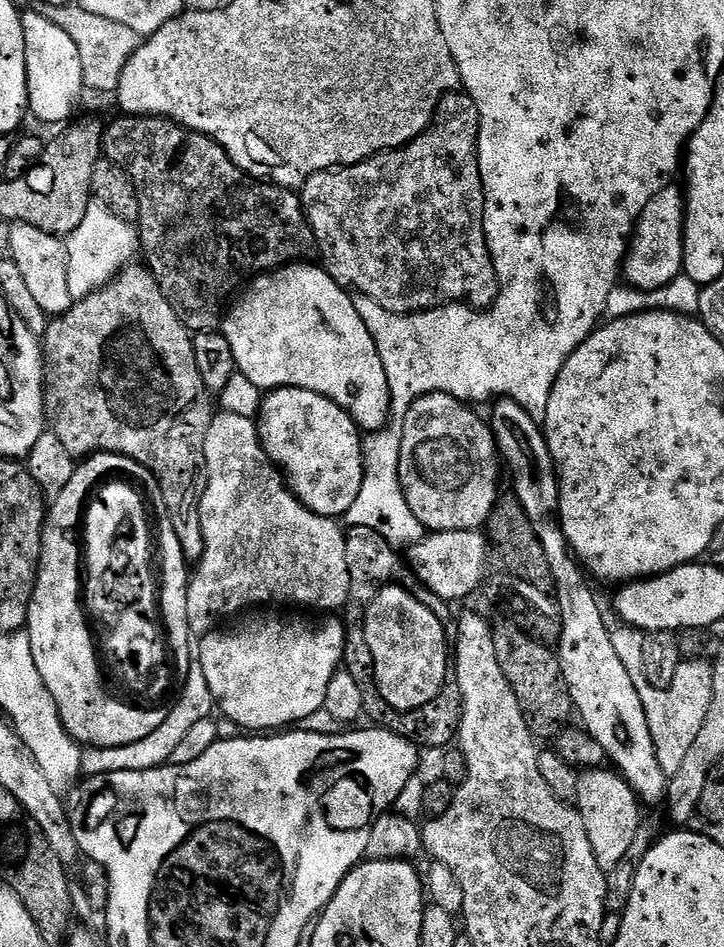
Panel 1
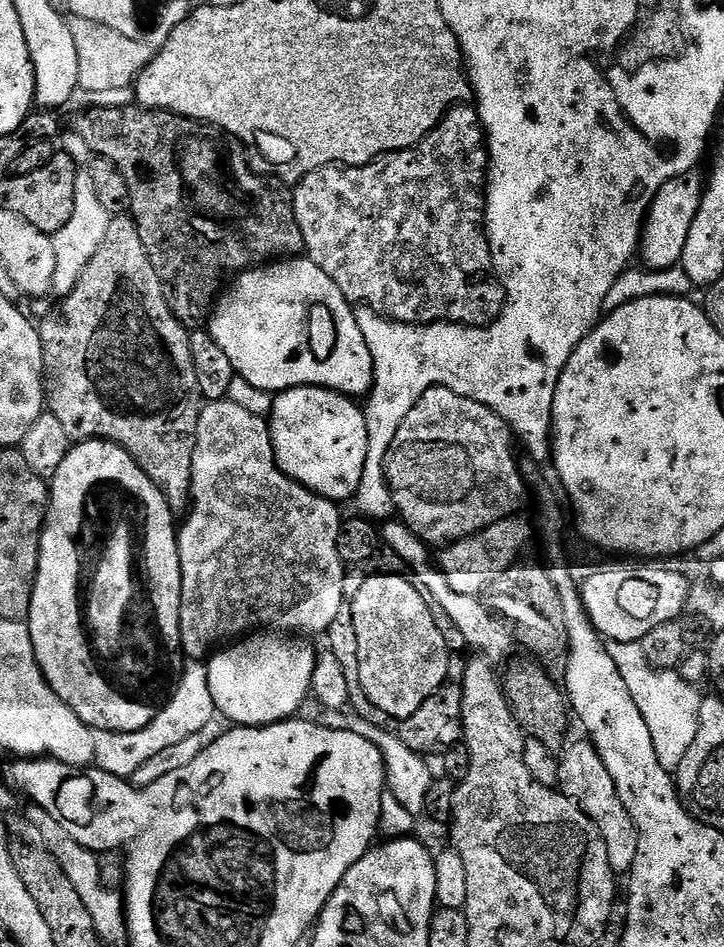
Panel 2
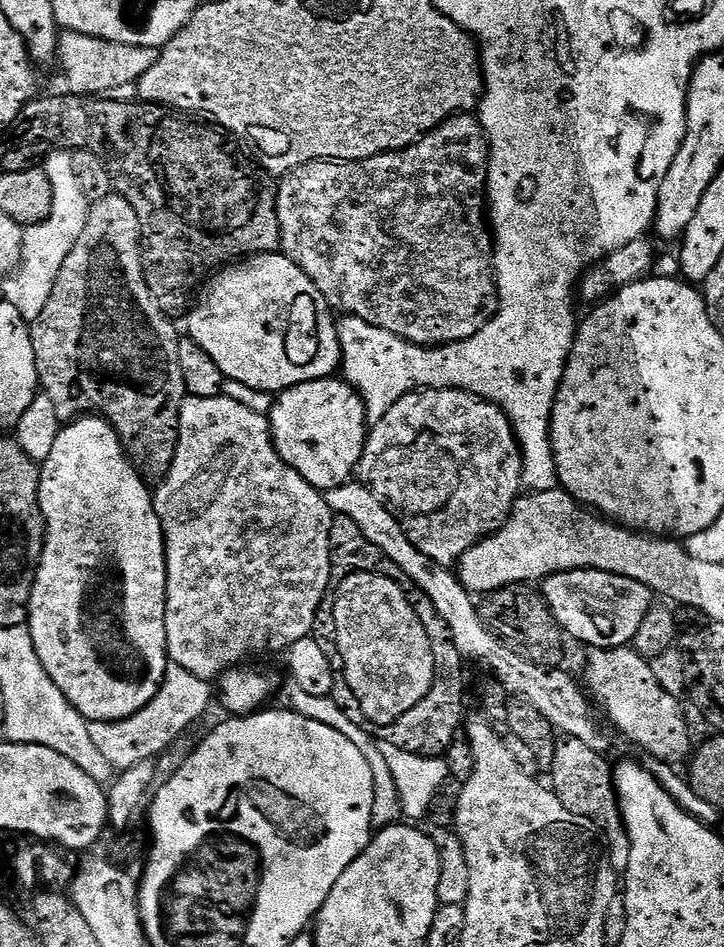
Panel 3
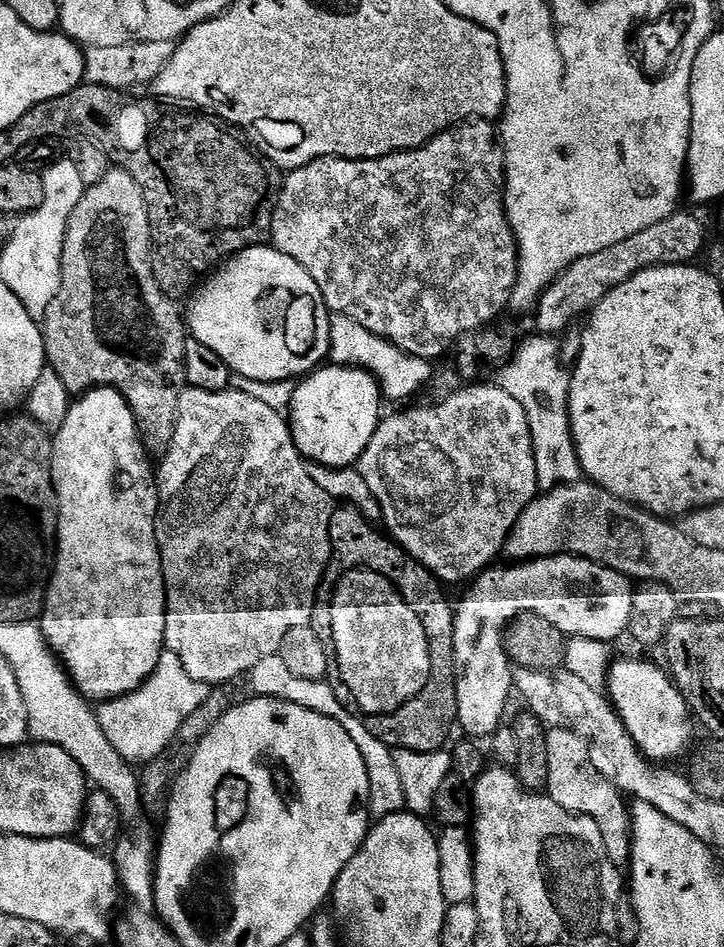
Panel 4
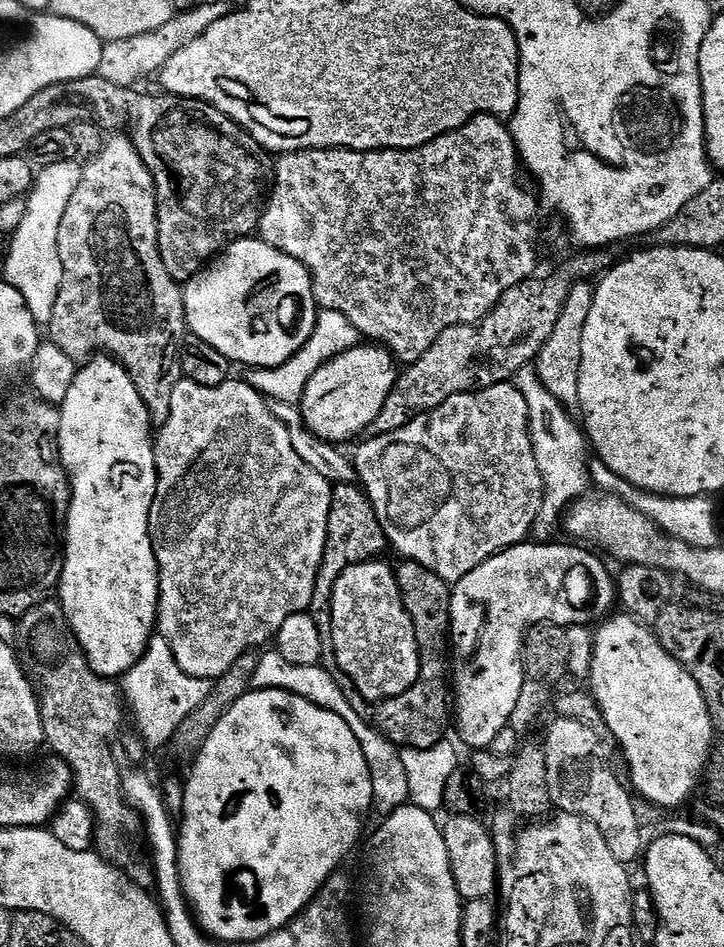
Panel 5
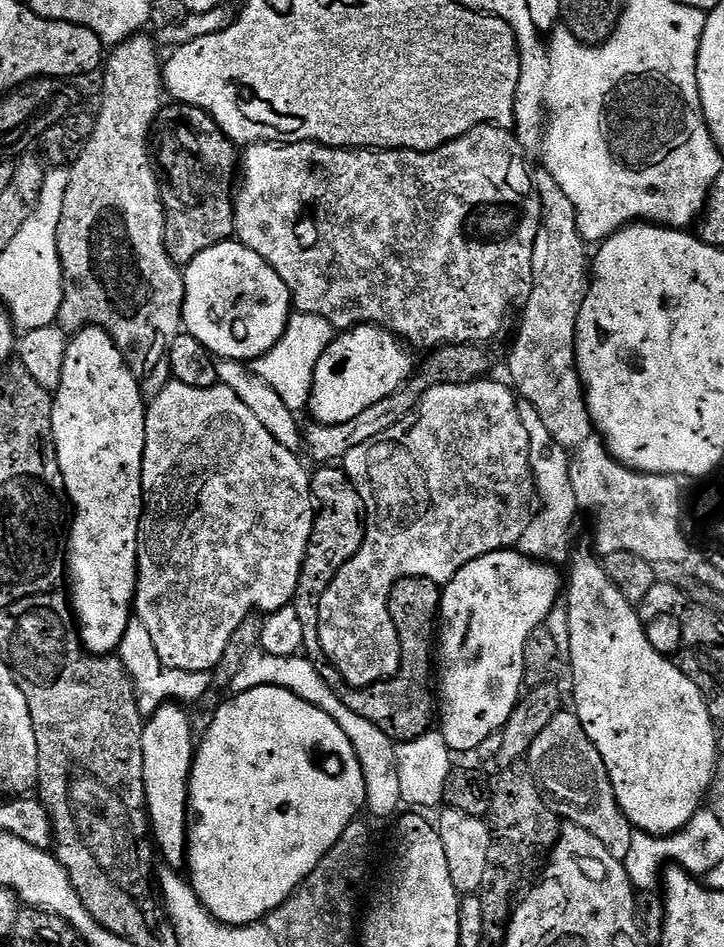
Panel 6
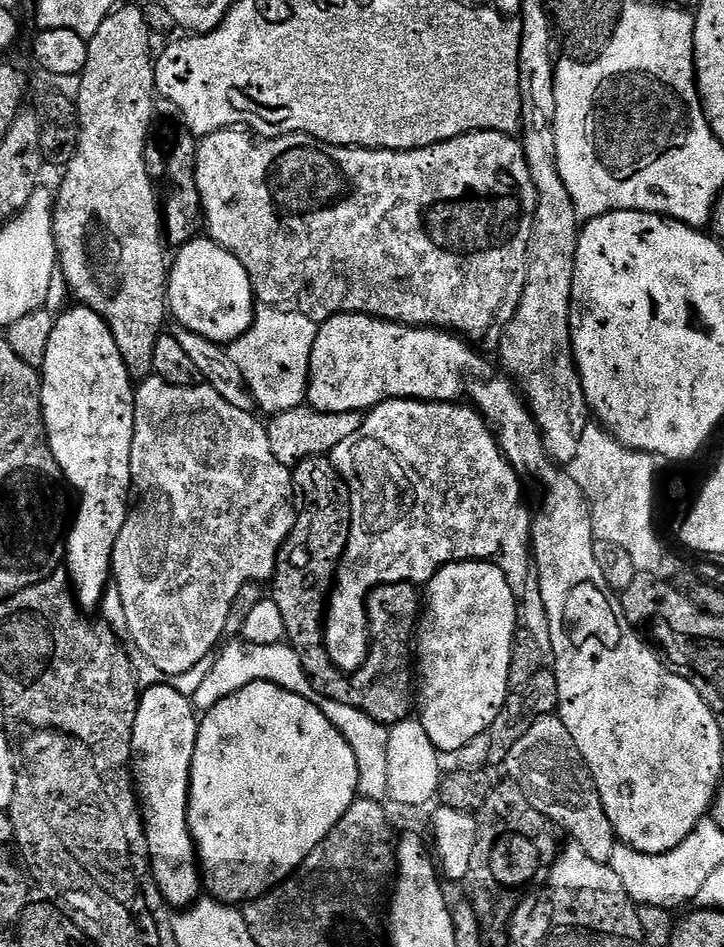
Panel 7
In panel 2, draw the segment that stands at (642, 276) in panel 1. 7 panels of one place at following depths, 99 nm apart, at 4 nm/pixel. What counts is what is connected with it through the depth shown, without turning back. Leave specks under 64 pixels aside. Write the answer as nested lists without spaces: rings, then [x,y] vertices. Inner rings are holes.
[[[699,171],[682,172],[670,178],[658,190],[658,194],[648,207],[648,214],[644,218],[644,227],[640,237],[639,255],[644,255],[643,263],[649,269],[674,268],[679,265],[682,250],[686,250],[686,234],[690,234],[690,226],[694,226],[694,218],[698,214],[698,206],[704,197],[706,183]]]

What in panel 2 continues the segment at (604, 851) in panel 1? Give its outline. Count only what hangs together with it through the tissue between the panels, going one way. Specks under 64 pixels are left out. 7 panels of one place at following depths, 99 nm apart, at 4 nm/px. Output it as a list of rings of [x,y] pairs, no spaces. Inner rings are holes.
[[[591,742],[585,744],[569,743],[559,757],[560,781],[559,791],[570,798],[598,826],[602,834],[602,842],[606,842],[606,858],[610,858],[610,870],[617,877],[624,878],[631,873],[636,855],[640,833],[627,813],[626,807],[618,796],[618,789],[606,770],[606,765],[599,757],[598,750]],[[624,876],[624,877],[623,877]]]

